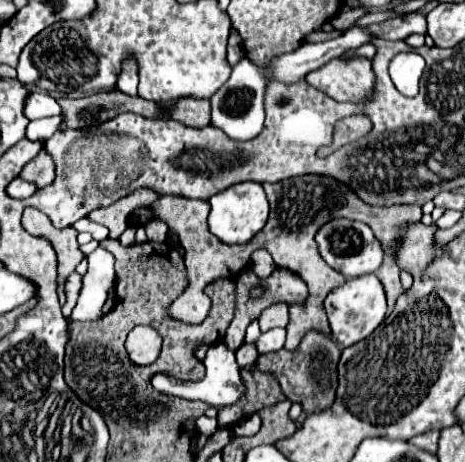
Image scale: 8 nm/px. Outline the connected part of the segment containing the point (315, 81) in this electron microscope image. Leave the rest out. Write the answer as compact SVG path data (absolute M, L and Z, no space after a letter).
M335 58L329 64L309 72L305 82L333 100L359 102L373 90L373 70L369 58Z

